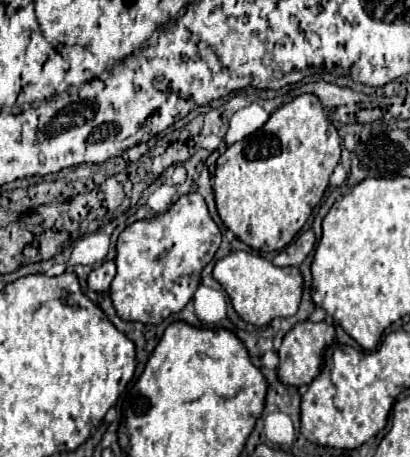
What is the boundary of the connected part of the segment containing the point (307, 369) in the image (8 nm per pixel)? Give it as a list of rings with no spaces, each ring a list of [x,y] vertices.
[[[300,321],[296,323],[282,339],[282,347],[278,349],[278,357],[280,357],[280,363],[278,363],[278,379],[284,383],[284,385],[294,385],[294,387],[300,387],[300,385],[310,385],[312,379],[320,373],[320,365],[322,365],[322,355],[324,355],[324,349],[334,341],[334,327],[326,321],[320,321],[320,323],[312,323],[312,321]]]

